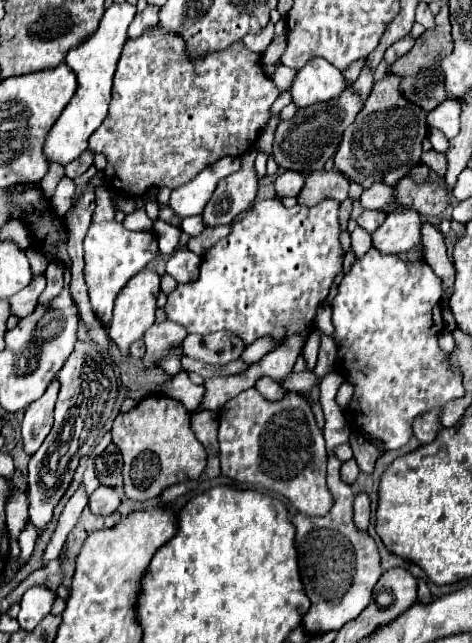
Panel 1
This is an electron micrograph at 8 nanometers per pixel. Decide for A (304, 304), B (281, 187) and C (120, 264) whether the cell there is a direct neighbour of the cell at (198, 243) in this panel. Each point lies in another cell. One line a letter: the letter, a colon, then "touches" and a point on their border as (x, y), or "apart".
A: touches (219, 239)
B: apart
C: apart

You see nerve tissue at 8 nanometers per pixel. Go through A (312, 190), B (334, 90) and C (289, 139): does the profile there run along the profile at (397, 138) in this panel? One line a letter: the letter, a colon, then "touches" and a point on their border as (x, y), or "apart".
A: touches (342, 174)
B: apart
C: touches (347, 127)

